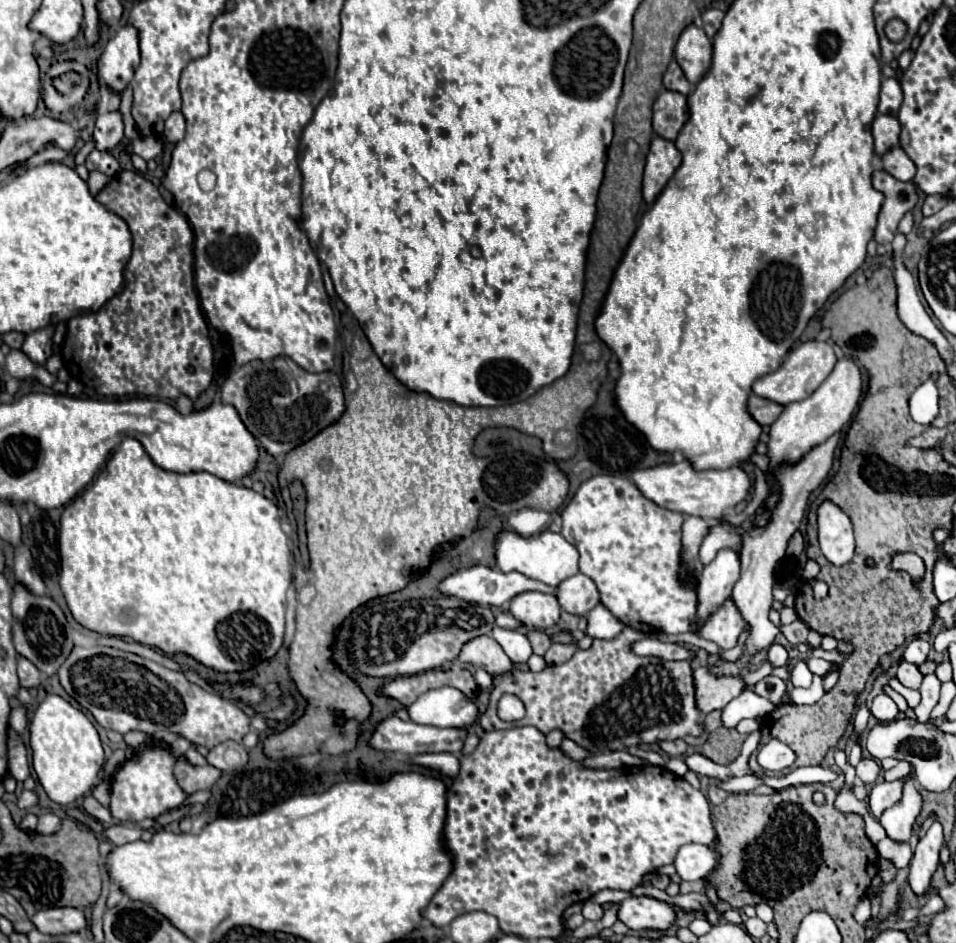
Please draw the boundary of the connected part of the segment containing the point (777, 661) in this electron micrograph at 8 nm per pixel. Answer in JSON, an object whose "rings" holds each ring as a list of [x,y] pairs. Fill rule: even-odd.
{"rings":[[[773,644],[773,646],[769,648],[769,662],[771,662],[775,668],[785,666],[785,664],[787,664],[787,660],[789,660],[789,656],[787,656],[787,650],[785,650],[783,646]]]}

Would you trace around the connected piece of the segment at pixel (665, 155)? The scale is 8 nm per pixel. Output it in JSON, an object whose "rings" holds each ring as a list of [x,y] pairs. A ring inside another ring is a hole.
{"rings":[[[659,136],[653,138],[651,150],[646,156],[643,173],[643,200],[653,204],[663,186],[669,182],[671,174],[679,168],[681,154],[673,142],[663,140]]]}

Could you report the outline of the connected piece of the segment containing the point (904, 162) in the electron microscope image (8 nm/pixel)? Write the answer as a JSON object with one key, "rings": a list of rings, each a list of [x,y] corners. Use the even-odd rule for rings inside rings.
{"rings":[[[901,146],[891,148],[883,158],[883,170],[887,170],[891,176],[895,176],[897,180],[913,180],[915,176],[915,164],[913,160],[903,152]]]}

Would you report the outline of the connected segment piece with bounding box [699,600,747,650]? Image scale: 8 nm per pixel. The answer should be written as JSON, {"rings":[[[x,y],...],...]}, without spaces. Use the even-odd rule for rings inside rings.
{"rings":[[[727,600],[699,630],[701,638],[715,642],[719,648],[729,650],[739,644],[739,634],[747,630],[747,624],[735,604]]]}

